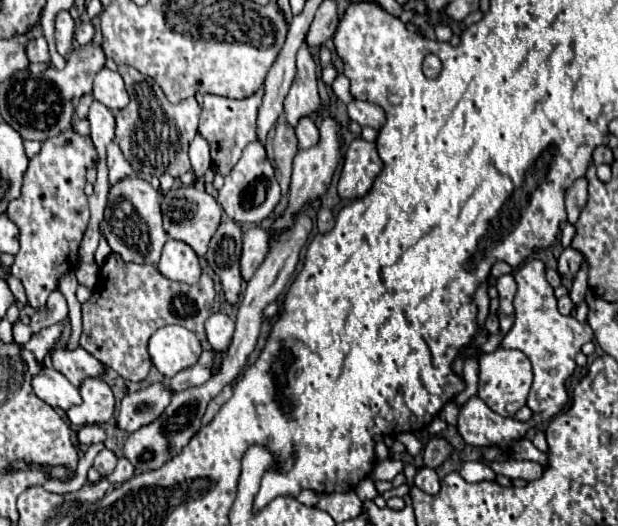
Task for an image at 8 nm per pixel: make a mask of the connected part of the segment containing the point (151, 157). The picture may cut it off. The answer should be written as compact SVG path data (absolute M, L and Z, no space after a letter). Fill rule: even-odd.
M121 65L117 71L123 77L127 93L131 97L131 103L127 107L115 111L115 119L117 119L115 141L121 147L125 159L131 163L135 173L143 177L149 175L159 177L163 173L169 173L175 179L181 177L191 169L187 149L197 133L199 115L201 115L199 103L195 101L195 97L189 97L179 105L173 105L167 101L161 87L151 77L141 75L135 67Z

